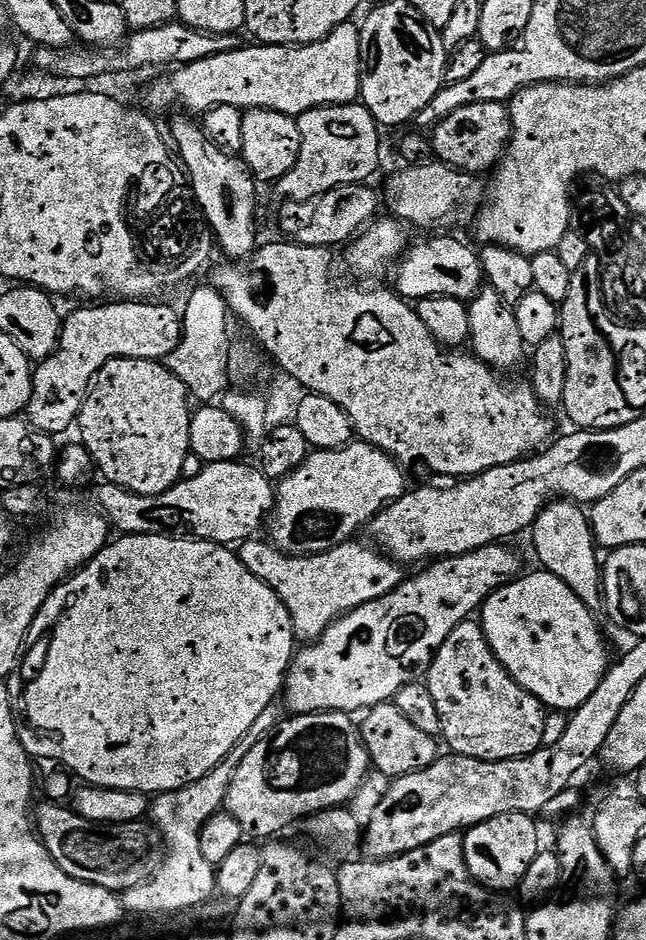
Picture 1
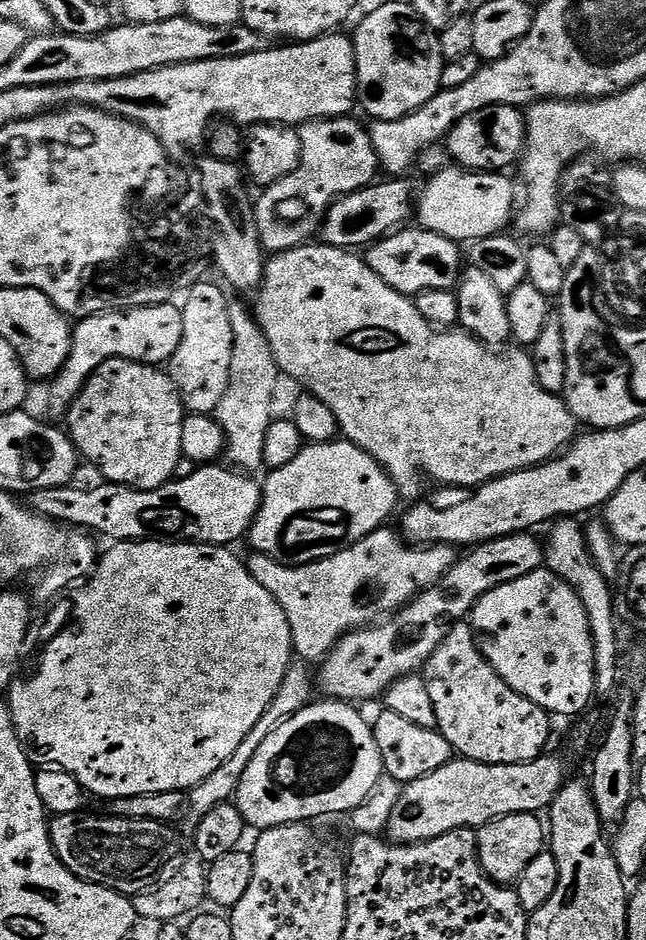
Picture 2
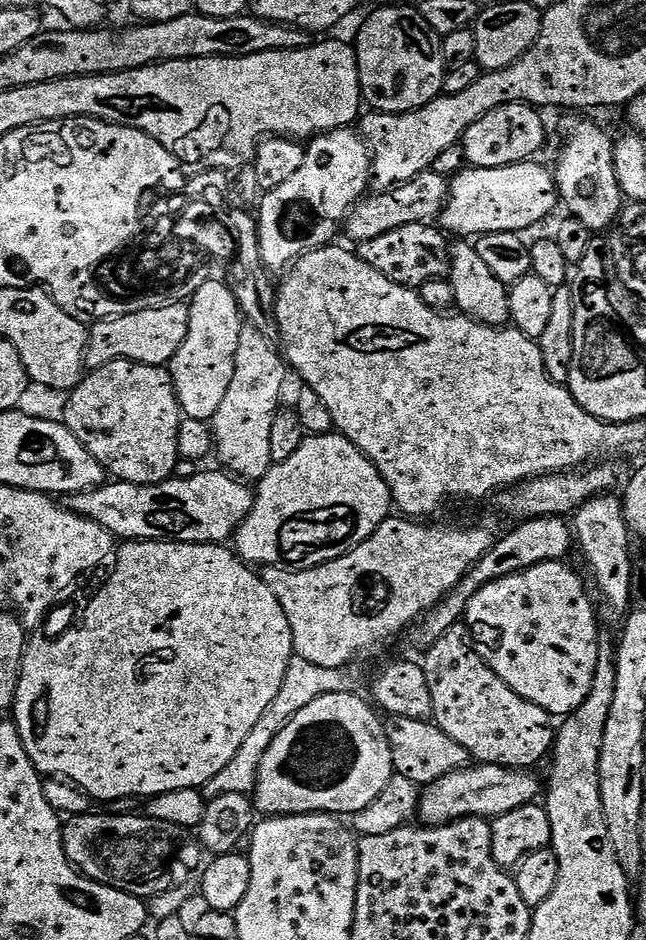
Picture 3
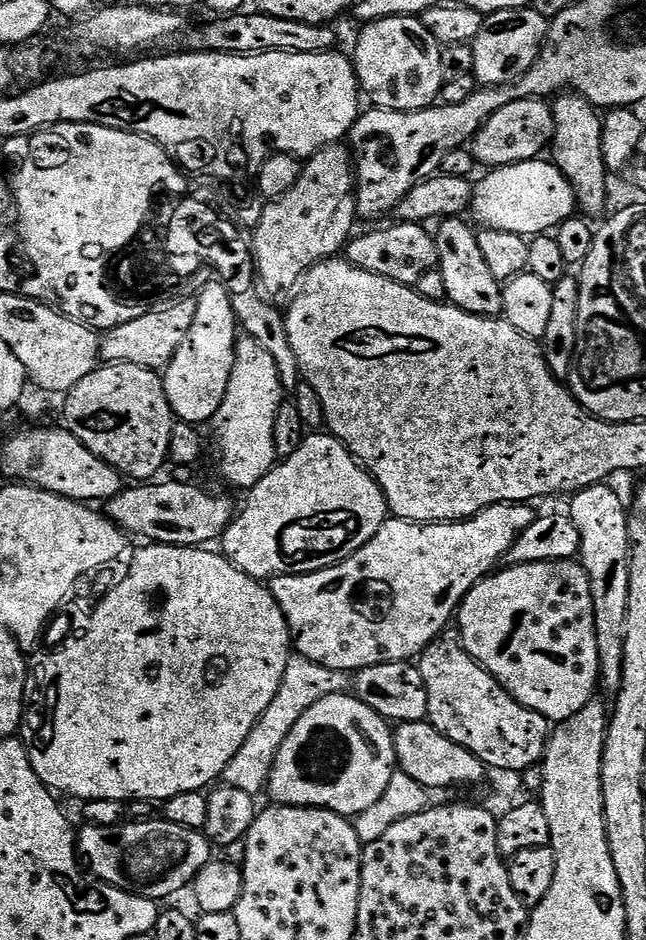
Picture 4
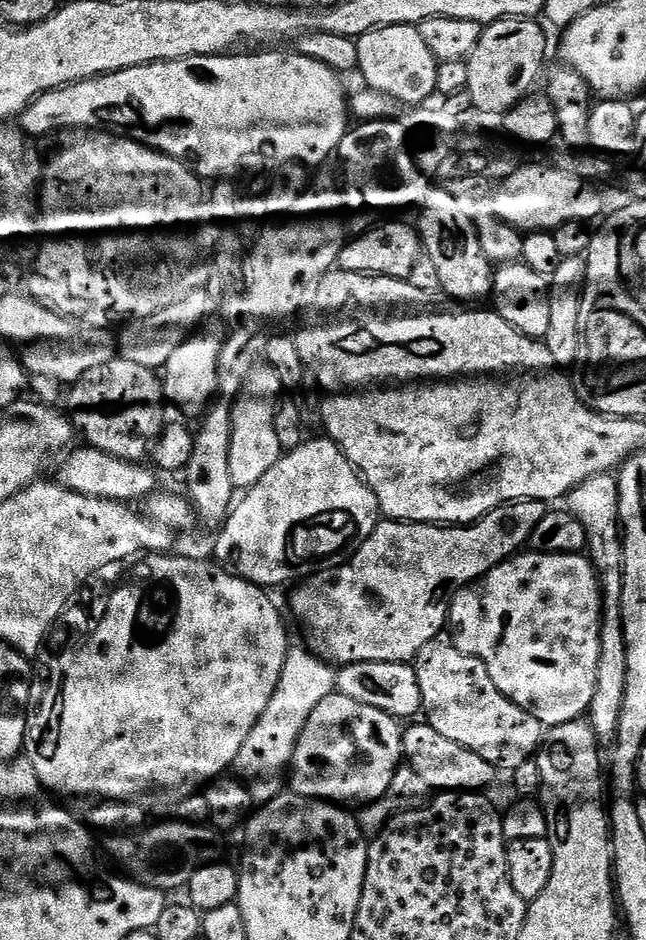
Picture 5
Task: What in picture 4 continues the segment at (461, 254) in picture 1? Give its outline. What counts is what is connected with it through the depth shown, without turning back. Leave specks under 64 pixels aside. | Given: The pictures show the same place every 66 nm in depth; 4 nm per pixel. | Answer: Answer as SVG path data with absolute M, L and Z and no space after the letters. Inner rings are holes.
M393 223L393 228L376 228L373 232L353 235L346 245L346 259L354 266L370 274L390 278L399 284L414 286L422 274L433 271L439 265L436 237L427 232L423 223Z

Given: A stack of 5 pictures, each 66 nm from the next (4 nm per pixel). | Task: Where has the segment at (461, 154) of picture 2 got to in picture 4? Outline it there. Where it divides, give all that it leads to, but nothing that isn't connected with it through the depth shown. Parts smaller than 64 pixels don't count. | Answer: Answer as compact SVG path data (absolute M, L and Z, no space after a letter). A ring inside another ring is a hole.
M540 98L515 100L497 110L476 132L470 141L470 151L477 165L488 170L523 160L535 160L543 153L540 152L543 148L545 151L549 147L555 129L556 116L551 103Z

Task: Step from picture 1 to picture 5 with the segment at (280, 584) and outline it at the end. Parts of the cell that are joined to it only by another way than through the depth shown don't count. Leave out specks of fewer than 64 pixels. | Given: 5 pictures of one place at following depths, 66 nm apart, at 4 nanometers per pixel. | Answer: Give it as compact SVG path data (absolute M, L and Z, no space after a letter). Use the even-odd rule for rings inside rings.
M516 500L512 504L503 504L500 508L495 508L490 514L486 514L481 520L474 524L409 524L406 520L381 519L380 525L362 542L362 546L344 564L339 564L336 568L331 568L325 572L317 572L316 575L308 577L307 580L297 583L291 589L292 592L292 612L300 619L302 627L308 631L307 647L315 652L321 660L327 660L333 666L343 666L345 664L357 664L358 662L394 662L395 664L412 664L415 661L418 650L430 642L439 632L445 631L448 622L448 611L452 605L452 599L457 592L461 592L468 584L476 581L490 570L494 570L502 562L511 560L531 541L534 530L542 518L550 511L549 505L542 500Z

